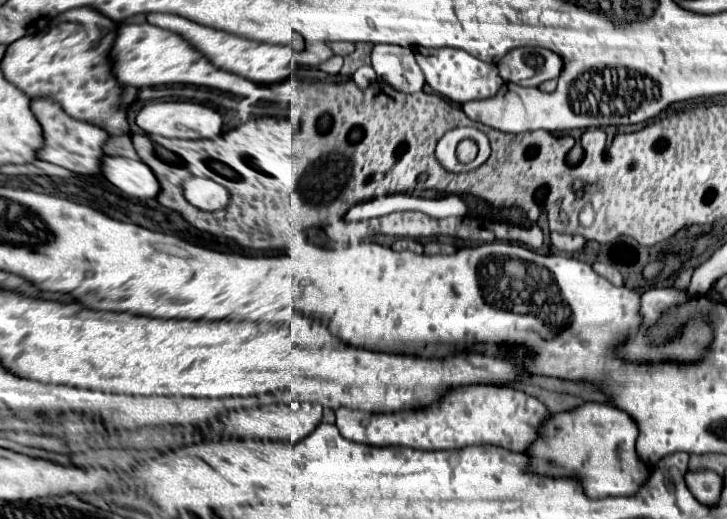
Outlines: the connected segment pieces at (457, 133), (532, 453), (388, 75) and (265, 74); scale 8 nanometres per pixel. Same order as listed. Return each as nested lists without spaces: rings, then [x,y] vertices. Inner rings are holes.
[[[455,128],[455,130],[449,130],[449,132],[439,140],[437,150],[435,150],[435,156],[437,156],[437,160],[441,162],[441,166],[447,168],[449,172],[465,172],[465,170],[475,170],[477,166],[481,166],[483,160],[489,158],[489,152],[491,152],[489,140],[487,140],[487,136],[481,134],[477,128]],[[465,138],[471,138],[471,140],[477,144],[477,148],[479,148],[475,160],[471,160],[471,162],[467,162],[467,164],[459,162],[459,160],[457,160],[457,154],[455,154],[457,144],[459,144],[461,140],[465,140]]]
[[[585,402],[567,412],[555,412],[539,424],[537,438],[525,450],[531,474],[575,478],[589,498],[639,492],[647,482],[647,464],[635,452],[637,424],[629,414],[601,402]]]
[[[375,44],[371,62],[377,76],[391,84],[395,90],[413,94],[423,90],[425,86],[425,76],[415,62],[411,48],[401,48],[395,44]]]
[[[147,14],[147,22],[183,36],[193,48],[199,48],[199,52],[203,52],[203,56],[207,56],[207,60],[211,60],[217,68],[235,72],[237,76],[243,76],[251,82],[273,84],[273,82],[281,82],[281,80],[289,78],[289,74],[291,74],[291,68],[289,68],[291,58],[293,58],[291,46],[275,46],[275,44],[247,40],[247,38],[241,38],[241,36],[235,36],[235,34],[229,34],[223,30],[205,28],[197,22],[191,22],[191,20],[175,16],[175,14]]]

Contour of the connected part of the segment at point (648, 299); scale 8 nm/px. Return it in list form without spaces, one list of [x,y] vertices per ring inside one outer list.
[[[651,288],[641,296],[641,312],[645,318],[645,324],[651,326],[655,318],[659,318],[661,312],[665,312],[669,306],[673,306],[679,300],[687,300],[687,292],[679,292],[673,288]]]

